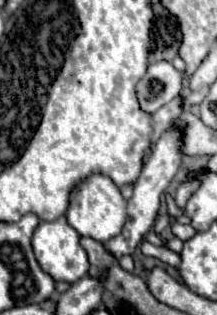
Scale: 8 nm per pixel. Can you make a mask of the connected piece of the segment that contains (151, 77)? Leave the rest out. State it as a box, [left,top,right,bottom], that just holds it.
[136,60,182,114]

